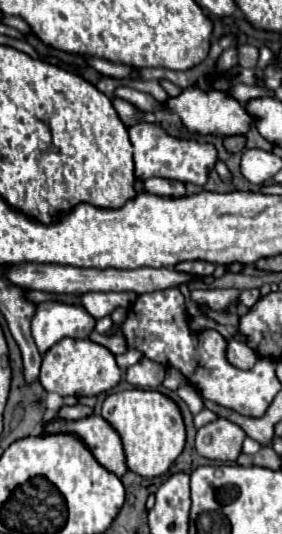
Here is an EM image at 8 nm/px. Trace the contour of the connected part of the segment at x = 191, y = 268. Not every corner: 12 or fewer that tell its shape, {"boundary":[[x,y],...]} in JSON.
{"boundary":[[193,260],[181,262],[175,270],[211,276],[215,266],[211,262]]}

